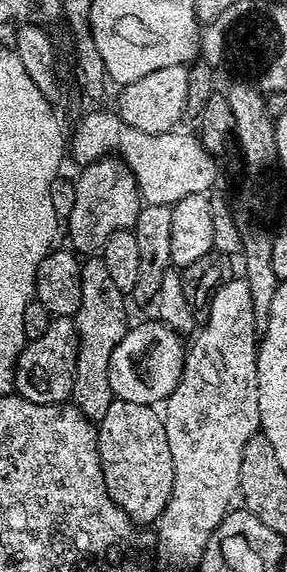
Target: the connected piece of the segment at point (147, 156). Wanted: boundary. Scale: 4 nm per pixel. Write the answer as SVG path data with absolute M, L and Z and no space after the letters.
M93 111L83 116L77 132L71 135L67 147L71 159L78 166L94 163L95 160L116 155L132 171L142 200L149 205L172 205L183 197L212 192L217 183L216 156L212 155L198 136L171 130L163 134L145 134L128 125L116 112Z

